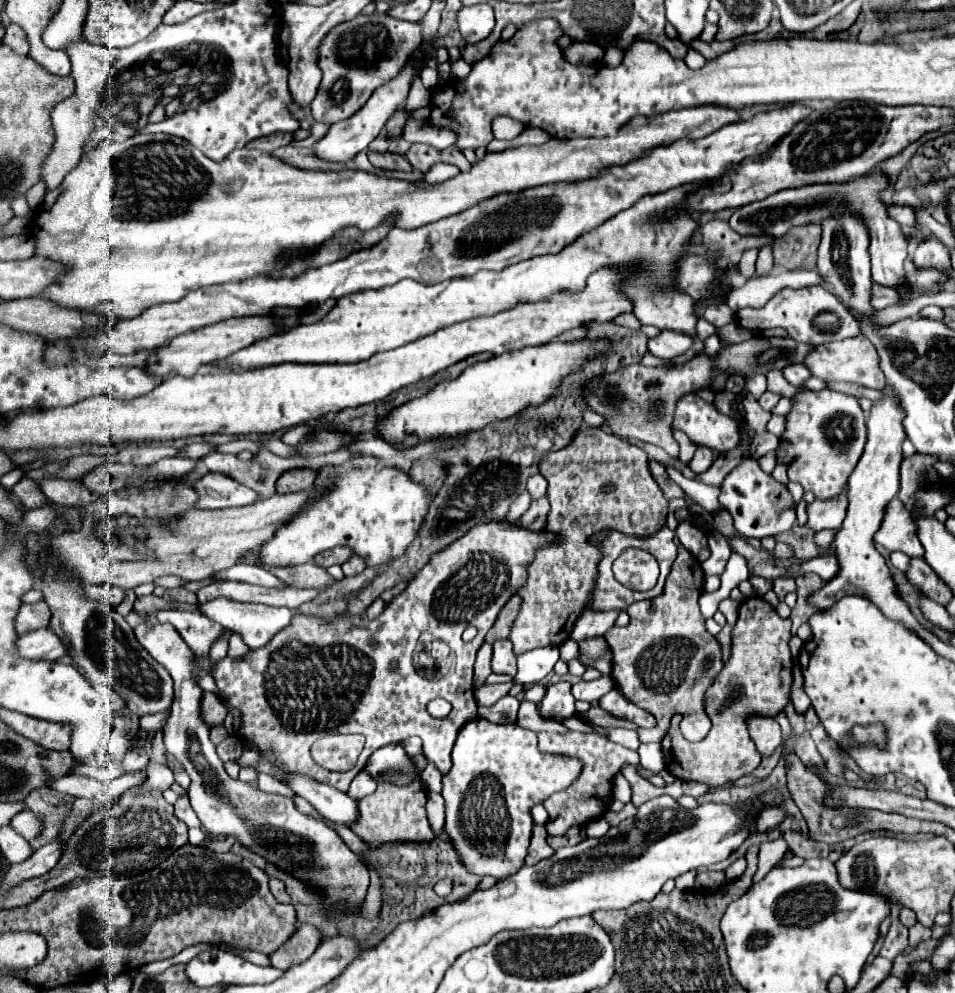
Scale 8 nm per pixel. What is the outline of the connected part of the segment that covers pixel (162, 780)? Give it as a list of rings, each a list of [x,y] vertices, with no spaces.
[[[151,765],[151,779],[149,779],[149,787],[153,789],[161,789],[165,791],[167,787],[171,787],[173,783],[173,773],[169,767],[163,767],[163,765]]]

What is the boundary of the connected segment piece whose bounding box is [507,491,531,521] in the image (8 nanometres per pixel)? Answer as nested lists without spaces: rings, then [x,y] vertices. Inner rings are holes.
[[[523,491],[523,493],[513,501],[513,505],[511,505],[509,513],[507,513],[507,521],[517,521],[517,519],[527,511],[529,505],[531,505],[531,495],[527,495],[527,491]]]

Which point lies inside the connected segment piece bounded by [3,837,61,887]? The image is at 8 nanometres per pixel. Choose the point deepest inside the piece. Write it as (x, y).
(44, 859)

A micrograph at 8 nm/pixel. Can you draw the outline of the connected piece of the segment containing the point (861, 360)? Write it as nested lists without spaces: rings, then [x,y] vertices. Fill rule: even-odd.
[[[857,335],[851,339],[819,345],[807,355],[805,365],[809,367],[813,377],[819,377],[825,381],[847,381],[847,383],[857,383],[857,385],[871,387],[871,389],[883,389],[885,387],[885,375],[879,369],[877,351],[865,335]]]

